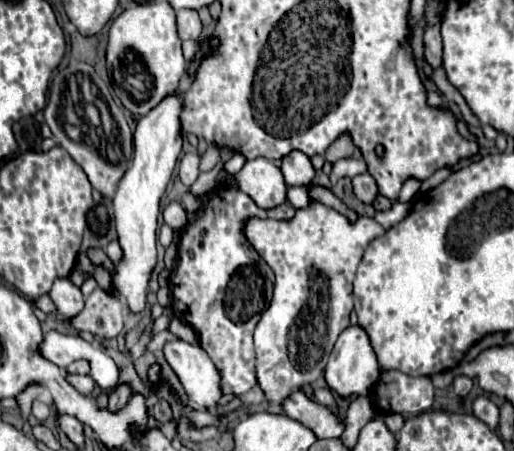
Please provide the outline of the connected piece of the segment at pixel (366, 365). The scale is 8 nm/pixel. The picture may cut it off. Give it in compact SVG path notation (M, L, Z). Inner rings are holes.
M359 324L349 326L339 334L339 340L335 342L335 348L329 356L329 364L325 368L325 378L327 378L327 384L343 398L369 394L369 390L377 382L379 364L377 364L377 358L375 358L375 352L373 352L373 346L371 346L367 332Z

